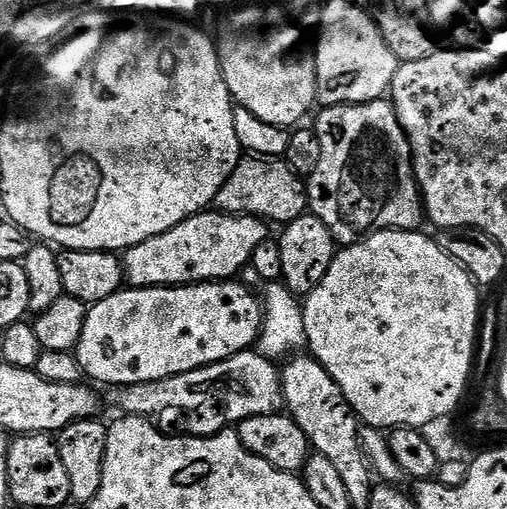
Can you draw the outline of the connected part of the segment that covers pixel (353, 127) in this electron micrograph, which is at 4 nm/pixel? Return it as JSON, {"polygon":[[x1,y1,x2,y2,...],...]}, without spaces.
{"polygon":[[386,98,374,99,371,103,350,103,347,107,325,107,322,108,319,120,313,124,315,140,317,141,317,165,313,173,306,180,307,185,307,206,310,214,318,217,321,225,329,231,332,238,340,248,352,247,360,239,367,238,368,235,374,235,376,231,418,231,424,226,425,212,423,209,423,196,419,194,419,182,415,180,415,173,410,162,398,163,395,155,391,152,391,147,387,144,387,123,395,123,394,110]]}

